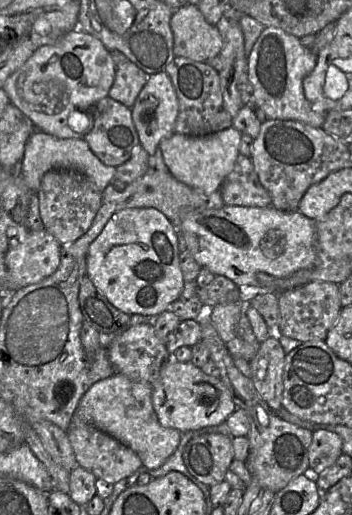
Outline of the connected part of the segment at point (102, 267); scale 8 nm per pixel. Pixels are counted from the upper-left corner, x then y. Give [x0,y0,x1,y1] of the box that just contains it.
[87,208,184,316]

